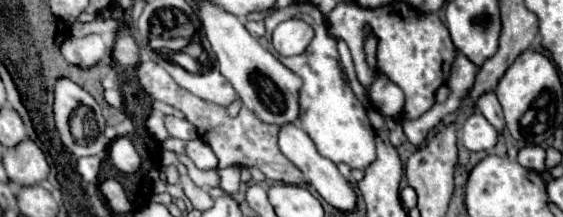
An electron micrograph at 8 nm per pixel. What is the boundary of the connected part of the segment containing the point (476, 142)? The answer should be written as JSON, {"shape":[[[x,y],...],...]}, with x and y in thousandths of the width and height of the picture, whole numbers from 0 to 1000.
{"shape":[[[838,521],[821,585],[821,659],[835,696],[874,696],[885,650],[881,594],[856,521]]]}

